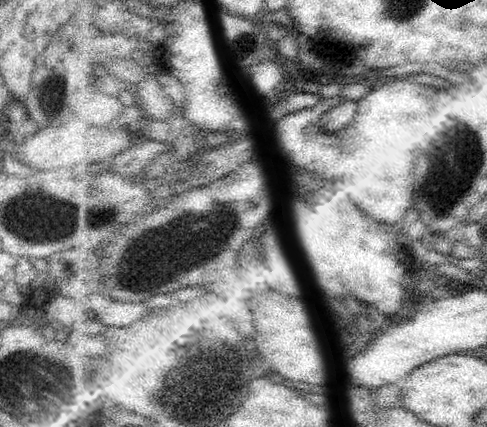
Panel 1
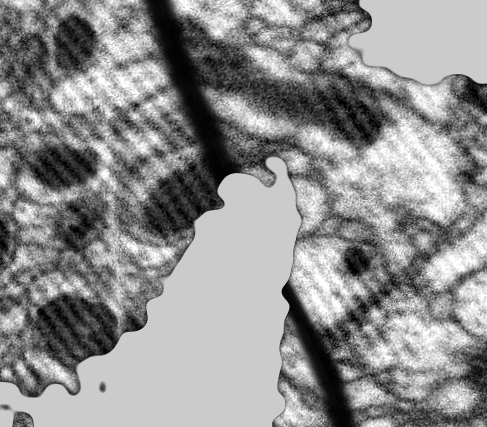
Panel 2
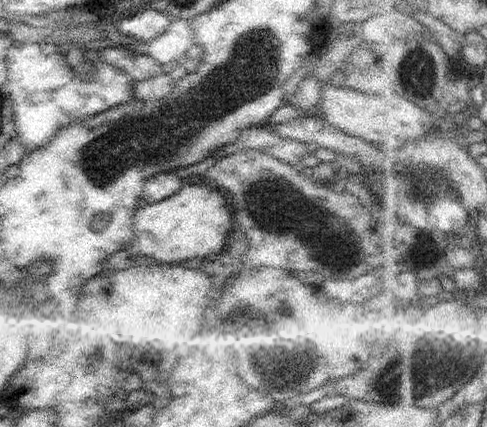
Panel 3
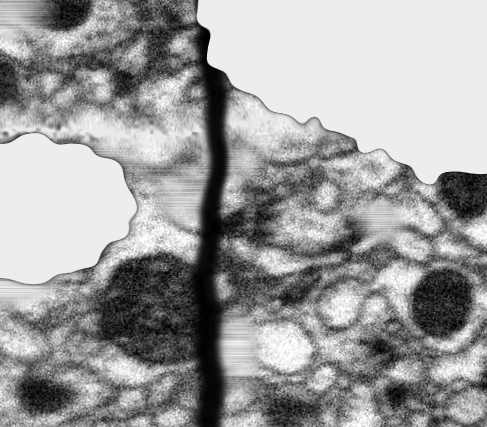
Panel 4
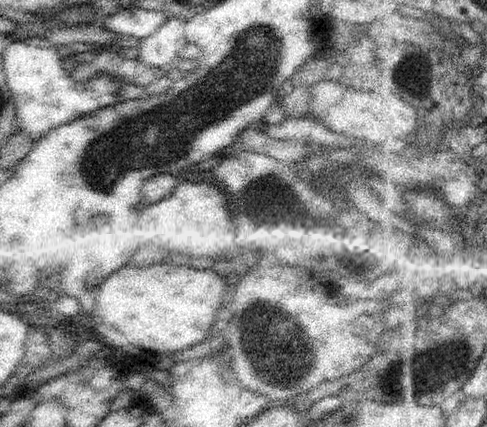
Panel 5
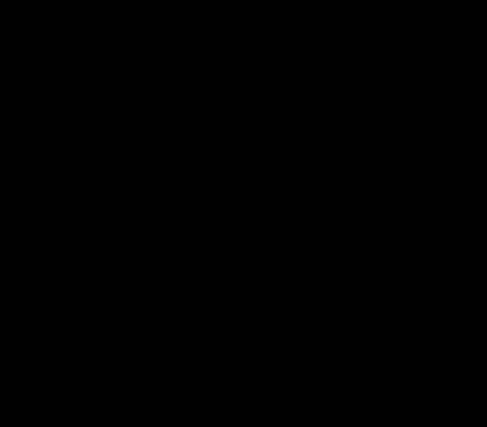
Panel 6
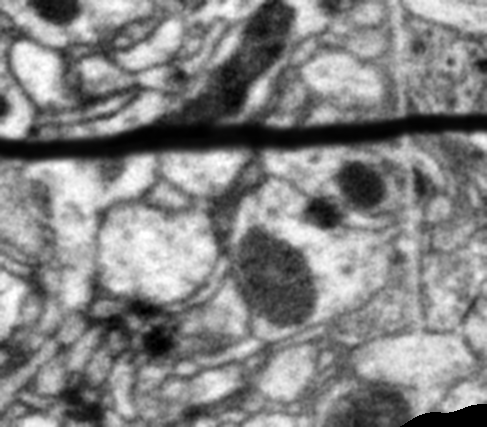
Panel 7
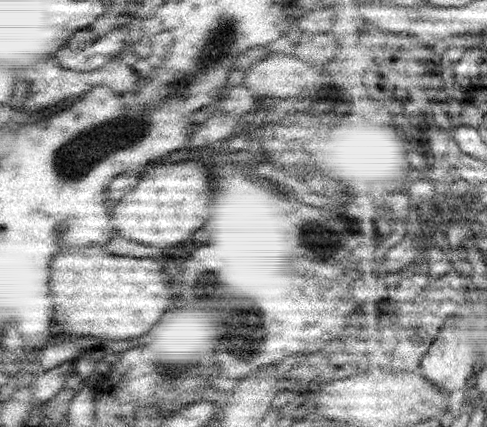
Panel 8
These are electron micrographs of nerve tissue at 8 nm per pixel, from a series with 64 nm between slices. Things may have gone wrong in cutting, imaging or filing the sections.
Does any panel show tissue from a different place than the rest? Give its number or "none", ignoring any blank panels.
4

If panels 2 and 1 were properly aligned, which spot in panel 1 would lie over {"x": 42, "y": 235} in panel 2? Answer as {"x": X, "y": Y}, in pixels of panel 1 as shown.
{"x": 7, "y": 289}

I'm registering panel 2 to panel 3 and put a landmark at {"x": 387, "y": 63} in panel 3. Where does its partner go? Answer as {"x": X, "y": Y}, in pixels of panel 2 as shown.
{"x": 110, "y": 29}

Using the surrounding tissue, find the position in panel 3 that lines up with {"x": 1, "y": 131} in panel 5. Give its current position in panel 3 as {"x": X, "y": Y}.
{"x": 2, "y": 131}

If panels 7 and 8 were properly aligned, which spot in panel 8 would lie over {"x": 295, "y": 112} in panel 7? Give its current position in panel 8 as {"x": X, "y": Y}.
{"x": 249, "y": 110}

